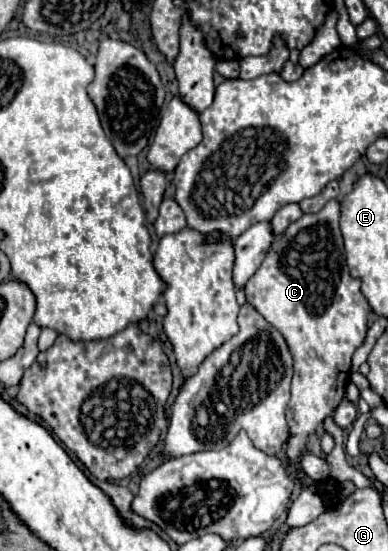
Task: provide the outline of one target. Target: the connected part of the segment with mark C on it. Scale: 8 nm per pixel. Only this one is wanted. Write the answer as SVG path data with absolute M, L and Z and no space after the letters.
M329 200L321 212L303 214L281 236L275 236L263 264L245 284L247 302L285 336L295 360L291 400L287 404L291 434L285 454L289 464L301 462L307 452L307 438L343 400L349 384L351 356L367 334L367 314L371 308L359 290L361 280L349 274L339 218L339 200Z

